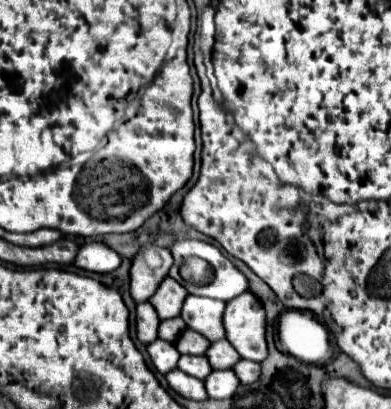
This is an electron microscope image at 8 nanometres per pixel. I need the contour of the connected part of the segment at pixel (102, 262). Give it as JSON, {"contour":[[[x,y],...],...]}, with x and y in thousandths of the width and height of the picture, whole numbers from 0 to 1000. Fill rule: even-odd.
{"contour":[[[228,592],[202,606],[192,650],[228,665],[289,665],[309,650],[315,631],[269,592]]]}

